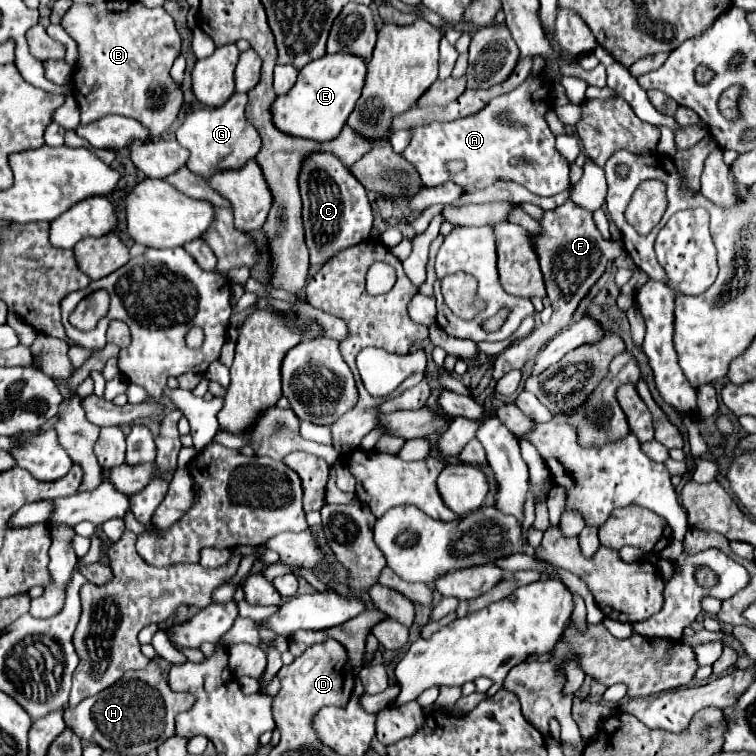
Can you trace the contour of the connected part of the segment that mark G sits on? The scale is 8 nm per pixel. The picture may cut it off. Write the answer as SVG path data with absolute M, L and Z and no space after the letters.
M234 93L218 109L196 109L188 113L184 123L176 131L176 139L182 147L190 151L186 167L194 175L210 179L214 173L218 173L218 167L222 171L242 169L250 159L256 157L256 153L260 151L260 135L244 117L246 103L248 103L246 93Z

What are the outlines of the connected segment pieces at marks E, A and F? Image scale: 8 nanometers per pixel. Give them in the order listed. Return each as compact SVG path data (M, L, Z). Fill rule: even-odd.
M324 55L300 69L298 83L286 93L274 99L270 109L272 121L282 133L304 137L312 141L330 141L338 137L348 115L352 113L366 77L366 63L356 55Z
M544 73L536 77L530 75L518 89L490 99L490 103L486 103L486 107L482 107L472 117L412 127L410 145L402 151L402 157L414 165L422 187L438 187L446 181L454 181L466 195L472 195L498 181L514 181L526 187L530 193L544 197L566 191L570 185L570 165L556 151L554 135L544 119L544 115L552 109L550 93L552 81ZM518 155L526 157L530 163L522 167L510 167L510 159ZM452 159L462 159L466 163L462 173L448 175L444 165Z
M566 201L552 211L546 211L540 225L544 229L544 235L536 237L534 241L536 241L536 253L544 273L544 281L546 281L546 293L554 307L554 313L550 317L550 323L536 327L528 337L514 341L502 355L498 355L492 369L494 381L504 377L512 369L522 369L527 361L535 359L540 347L544 345L542 339L550 341L558 331L562 331L568 325L580 299L604 273L606 263L614 261L622 253L622 247L616 241L606 241L602 237L596 223L592 221L592 213L586 211L584 207L578 207L572 201Z

